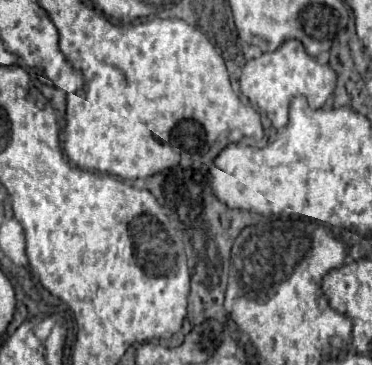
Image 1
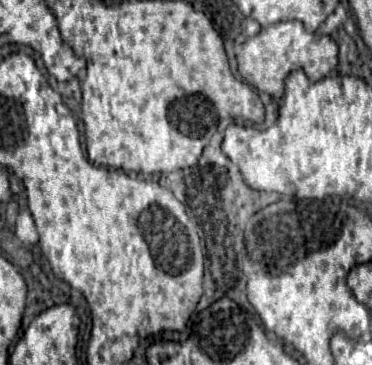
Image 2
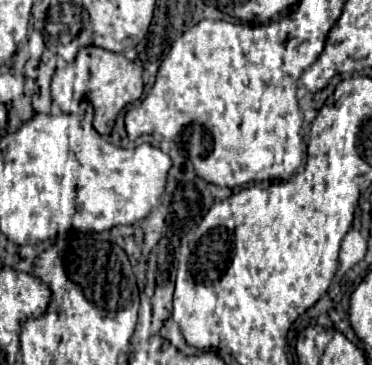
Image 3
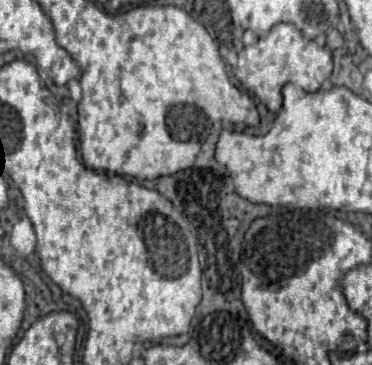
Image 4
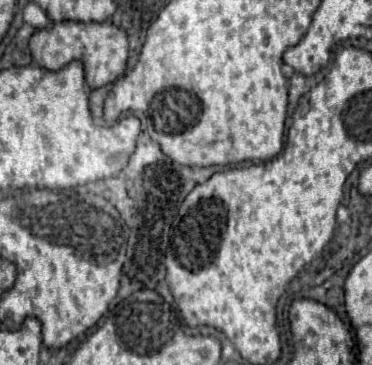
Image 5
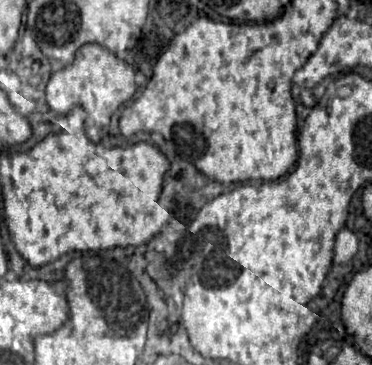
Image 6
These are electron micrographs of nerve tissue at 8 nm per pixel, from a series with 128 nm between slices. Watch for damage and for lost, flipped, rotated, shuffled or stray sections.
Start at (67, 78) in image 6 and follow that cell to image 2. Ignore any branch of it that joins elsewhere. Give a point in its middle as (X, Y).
(266, 59)

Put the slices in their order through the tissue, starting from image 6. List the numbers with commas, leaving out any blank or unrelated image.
6, 3, 1, 4, 2, 5

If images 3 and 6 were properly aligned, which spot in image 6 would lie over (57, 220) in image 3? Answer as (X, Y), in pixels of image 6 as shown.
(66, 227)

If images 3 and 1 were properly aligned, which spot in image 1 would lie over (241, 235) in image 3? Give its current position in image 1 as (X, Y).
(121, 230)

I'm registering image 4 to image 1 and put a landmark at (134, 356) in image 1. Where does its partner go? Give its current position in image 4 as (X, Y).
(143, 361)

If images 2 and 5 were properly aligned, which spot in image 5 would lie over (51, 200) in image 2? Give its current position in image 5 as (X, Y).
(320, 200)

